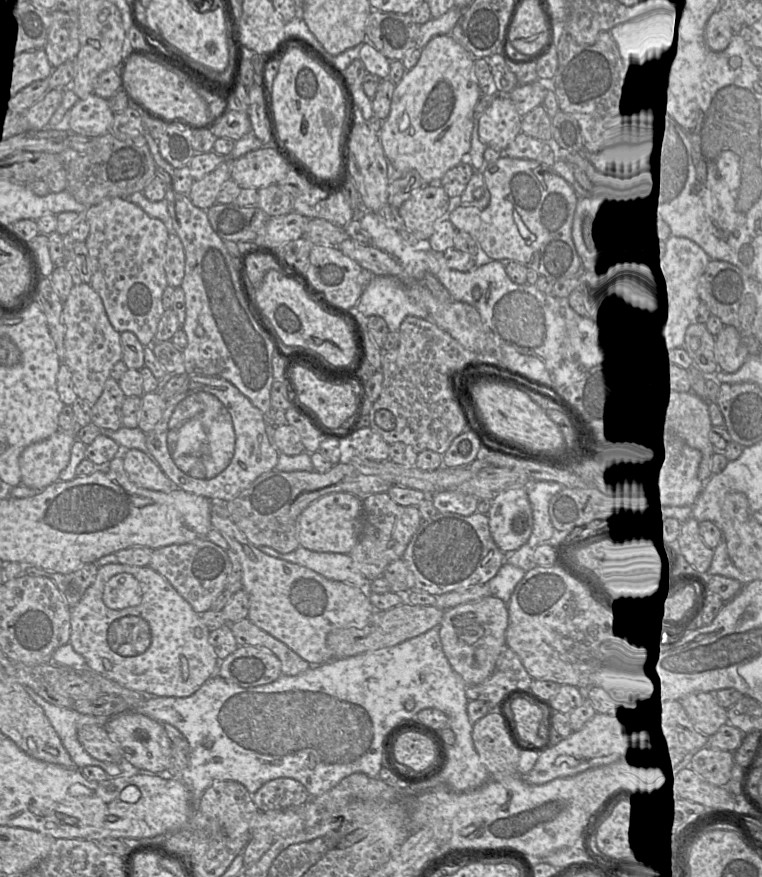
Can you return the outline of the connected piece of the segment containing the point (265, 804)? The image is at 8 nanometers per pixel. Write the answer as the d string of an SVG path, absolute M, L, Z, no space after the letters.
M291 778L268 781L253 794L253 801L260 811L300 807L309 799L310 796L305 787Z

